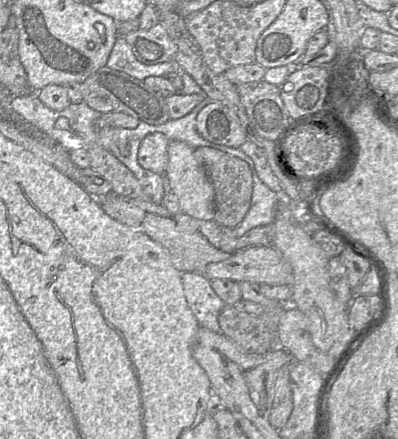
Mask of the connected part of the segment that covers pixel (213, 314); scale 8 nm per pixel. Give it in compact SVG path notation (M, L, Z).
M201 272L182 273L184 294L200 327L221 332L218 316L225 303L211 287L210 280Z

